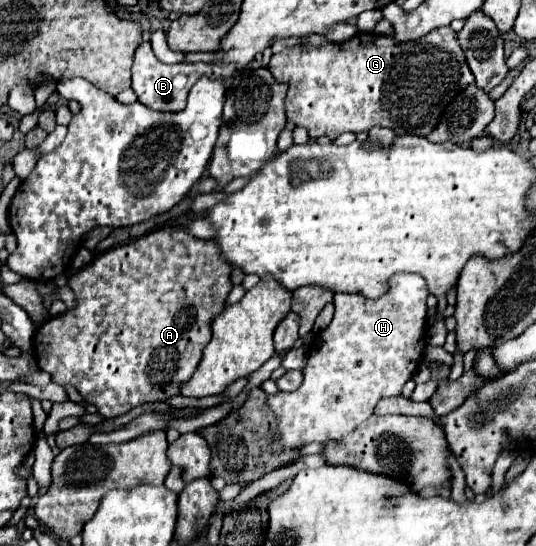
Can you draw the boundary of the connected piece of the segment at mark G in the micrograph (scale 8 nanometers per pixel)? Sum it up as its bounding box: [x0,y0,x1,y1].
[268,27,474,141]

